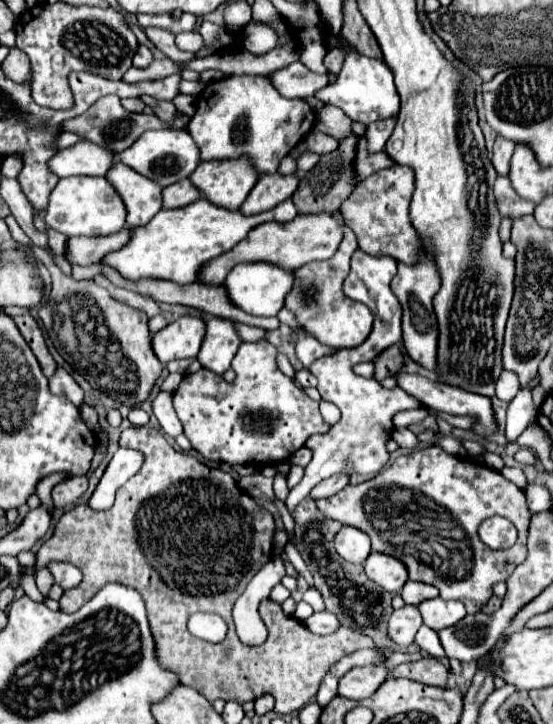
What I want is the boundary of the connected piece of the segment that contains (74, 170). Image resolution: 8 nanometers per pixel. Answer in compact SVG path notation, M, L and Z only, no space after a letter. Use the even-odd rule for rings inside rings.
M83 140L73 144L71 148L57 150L49 160L49 170L59 178L77 176L77 174L105 176L109 164L113 164L113 152Z

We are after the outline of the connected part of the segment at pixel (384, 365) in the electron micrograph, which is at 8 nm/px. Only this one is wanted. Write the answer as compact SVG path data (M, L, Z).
M403 342L393 344L391 348L387 348L385 352L381 352L375 360L375 368L377 368L377 380L385 380L391 374L397 374L403 368Z

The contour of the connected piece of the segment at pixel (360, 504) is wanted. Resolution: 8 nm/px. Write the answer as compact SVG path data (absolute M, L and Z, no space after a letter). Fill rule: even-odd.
M437 446L421 448L411 454L399 456L387 470L381 470L373 480L367 480L357 486L347 486L331 498L317 500L317 508L327 518L365 532L371 538L373 552L395 556L407 566L411 580L433 584L435 588L439 588L441 598L463 602L469 614L477 612L481 604L485 604L485 600L493 596L493 584L507 580L513 568L527 556L527 528L531 512L523 490L519 490L513 482L505 480L497 470L481 466L473 460L469 462L467 458L451 456ZM495 514L505 516L517 528L516 543L507 550L487 548L477 534L479 524Z

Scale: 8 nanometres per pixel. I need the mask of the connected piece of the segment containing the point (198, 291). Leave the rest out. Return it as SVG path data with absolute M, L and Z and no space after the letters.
M91 264L91 266L73 266L73 278L77 280L83 280L83 278L93 278L97 272L103 272L105 276L109 276L109 280L115 284L115 286L121 286L121 288L127 288L127 290L133 290L133 292L139 292L139 294L147 294L151 298L157 298L159 302L171 302L171 304L185 304L185 306L191 306L195 310L201 310L201 312L207 312L207 314L213 314L213 316L219 316L219 318L231 318L231 320L237 320L237 322L245 322L249 326L255 326L259 324L259 328L263 330L275 330L279 326L279 318L261 318L261 316L245 316L243 312L237 312L237 308L233 308L233 304L229 304L229 298L225 296L225 288L221 286L205 286L205 284L187 284L187 286L179 286L179 284L173 284L173 282L167 282L167 280L141 280L141 282L127 282L125 278L121 278L113 268L107 268L107 266L101 266L101 264Z

